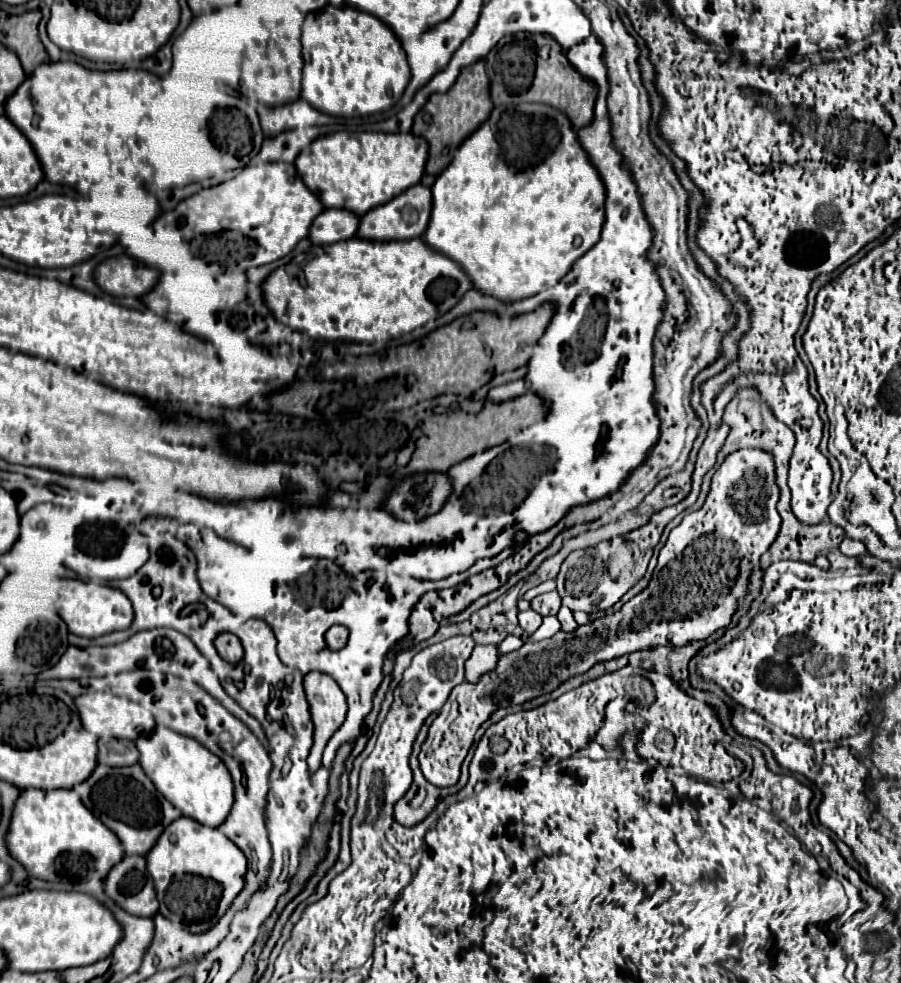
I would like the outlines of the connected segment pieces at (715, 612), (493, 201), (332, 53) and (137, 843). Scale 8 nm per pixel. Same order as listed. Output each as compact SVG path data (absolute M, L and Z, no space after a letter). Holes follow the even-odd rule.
M743 449L731 453L717 469L705 505L695 513L687 514L683 523L670 532L660 550L653 579L643 593L625 603L619 613L609 613L589 625L581 625L575 633L559 631L537 643L525 641L521 649L501 655L499 667L483 675L475 687L471 687L471 683L455 687L449 695L447 707L433 721L419 755L425 779L435 787L455 785L459 781L461 763L473 745L475 731L495 709L519 705L527 699L539 697L541 693L549 693L559 687L561 681L587 671L599 661L615 659L659 643L681 647L695 639L707 639L719 627L727 627L739 597L745 595L751 569L759 565L759 557L779 533L781 519L775 509L779 489L773 473L773 459L765 451ZM745 503L749 503L749 521ZM451 703L457 703L459 713L443 733L441 745L435 751L429 751L433 735L449 715Z
M521 103L521 105L497 105L489 119L475 131L469 135L469 139L465 139L453 157L453 163L449 163L449 167L437 177L435 185L433 185L433 211L431 211L431 221L429 227L423 235L423 239L437 251L449 255L451 259L455 259L463 269L467 269L471 281L475 287L479 287L481 291L487 291L487 295L495 295L497 299L503 301L515 301L515 299L525 299L531 295L537 295L543 289L549 289L553 285L557 285L567 271L571 269L571 265L583 257L597 241L601 235L601 227L605 223L605 185L603 179L599 175L599 171L591 165L587 151L581 147L579 137L569 121L569 117L545 103Z
M333 5L323 11L313 11L305 15L303 25L303 99L307 99L315 109L323 113L365 113L383 111L389 105L397 103L409 83L409 65L407 55L395 37L395 33L379 21L375 15L369 15L359 9L337 9Z
M139 763L131 767L99 765L87 781L75 787L75 791L83 799L85 807L93 811L93 815L99 817L111 831L115 831L115 835L119 835L125 855L147 855L165 827L183 815L155 789L153 781L145 775Z

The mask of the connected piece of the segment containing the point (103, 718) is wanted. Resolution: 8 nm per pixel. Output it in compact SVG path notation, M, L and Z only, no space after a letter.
M85 693L75 699L79 707L79 715L83 717L83 727L95 733L97 737L117 737L117 739L131 739L149 733L155 729L155 717L143 709L139 703L129 701L127 697L117 697L111 693Z

